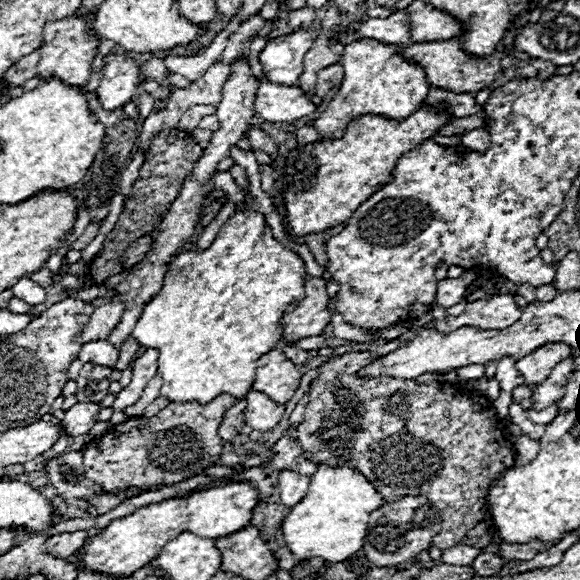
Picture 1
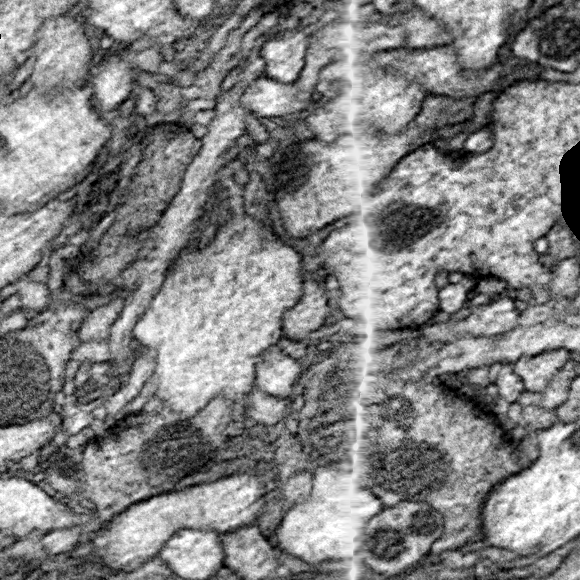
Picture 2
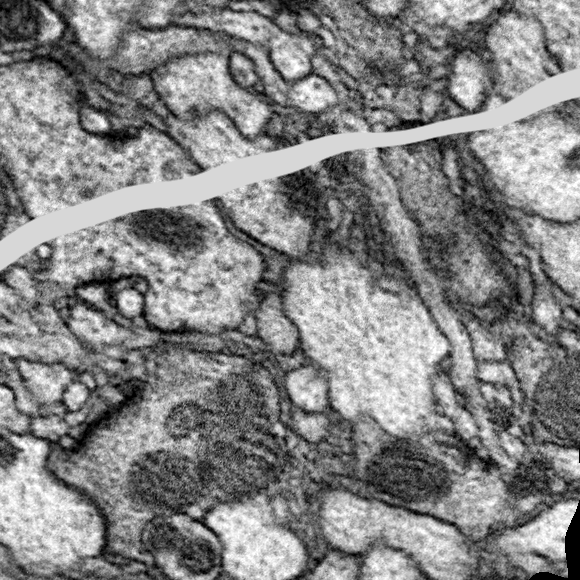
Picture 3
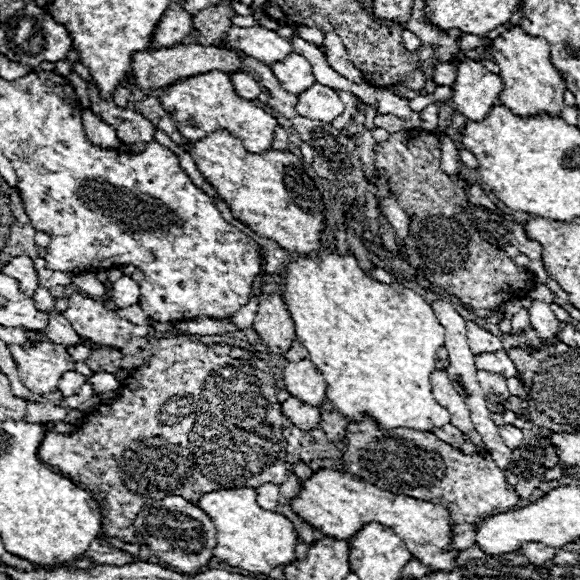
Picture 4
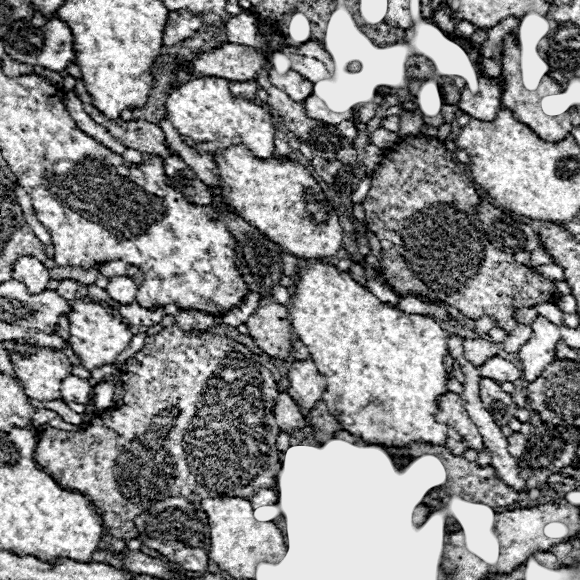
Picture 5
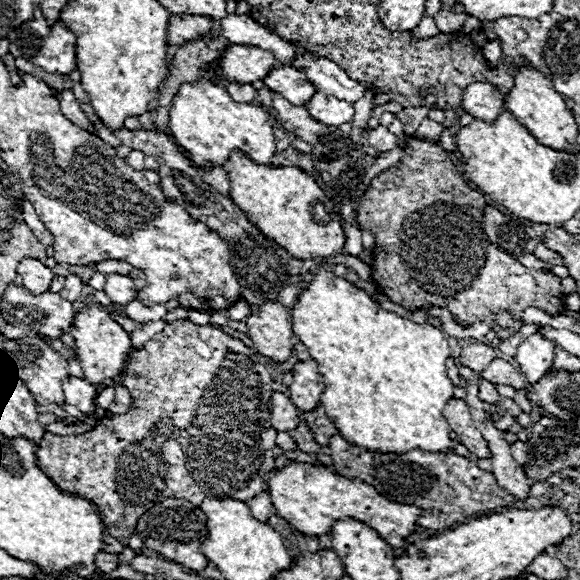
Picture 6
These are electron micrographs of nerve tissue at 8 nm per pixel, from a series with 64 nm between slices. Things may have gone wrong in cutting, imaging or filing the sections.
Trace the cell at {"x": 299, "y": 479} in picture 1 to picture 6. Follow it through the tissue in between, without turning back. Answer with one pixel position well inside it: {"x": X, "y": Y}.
{"x": 260, "y": 507}

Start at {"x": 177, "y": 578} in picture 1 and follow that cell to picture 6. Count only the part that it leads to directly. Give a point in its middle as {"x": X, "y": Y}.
{"x": 369, "y": 562}

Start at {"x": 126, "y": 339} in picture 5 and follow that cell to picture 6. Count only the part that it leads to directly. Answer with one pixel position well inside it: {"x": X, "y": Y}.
{"x": 102, "y": 346}

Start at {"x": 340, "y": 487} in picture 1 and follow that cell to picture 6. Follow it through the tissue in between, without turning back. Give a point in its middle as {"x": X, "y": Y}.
{"x": 249, "y": 553}

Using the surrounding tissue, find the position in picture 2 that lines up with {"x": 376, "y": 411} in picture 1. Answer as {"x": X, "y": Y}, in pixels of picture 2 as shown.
{"x": 374, "y": 416}

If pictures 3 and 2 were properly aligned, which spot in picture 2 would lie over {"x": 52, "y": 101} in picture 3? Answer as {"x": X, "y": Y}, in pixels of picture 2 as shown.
{"x": 522, "y": 120}

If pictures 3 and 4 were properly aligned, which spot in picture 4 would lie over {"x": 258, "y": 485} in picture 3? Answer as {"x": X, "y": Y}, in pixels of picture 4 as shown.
{"x": 252, "y": 469}

